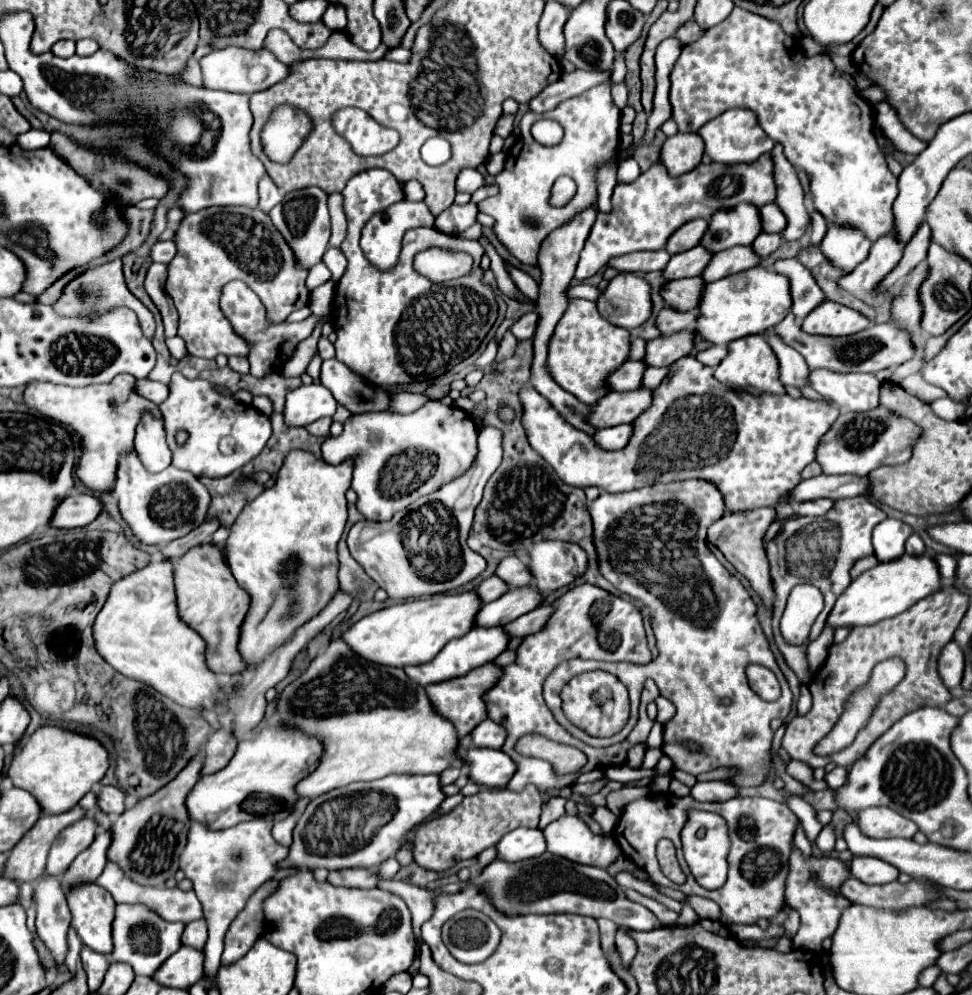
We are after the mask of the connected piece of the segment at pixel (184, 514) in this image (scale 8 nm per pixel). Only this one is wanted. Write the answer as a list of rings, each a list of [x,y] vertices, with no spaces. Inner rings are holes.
[[[136,451],[124,453],[118,459],[118,471],[114,481],[114,497],[118,499],[120,513],[130,525],[132,533],[148,545],[164,547],[168,541],[180,539],[196,525],[204,523],[210,497],[206,487],[190,471],[168,467],[158,475],[152,475],[140,463]]]

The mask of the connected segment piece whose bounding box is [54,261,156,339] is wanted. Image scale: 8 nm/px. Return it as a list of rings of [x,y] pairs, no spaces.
[[[112,261],[112,263],[106,263],[106,265],[94,267],[94,269],[86,271],[84,275],[76,277],[76,279],[64,289],[64,295],[54,303],[54,309],[56,309],[60,315],[76,315],[76,313],[90,313],[92,309],[108,309],[108,305],[124,305],[124,307],[130,307],[130,309],[138,315],[140,327],[142,327],[142,331],[146,331],[146,337],[152,339],[154,329],[156,329],[154,317],[152,317],[152,313],[128,291],[128,287],[126,287],[126,283],[124,283],[124,275],[122,275],[122,261]]]

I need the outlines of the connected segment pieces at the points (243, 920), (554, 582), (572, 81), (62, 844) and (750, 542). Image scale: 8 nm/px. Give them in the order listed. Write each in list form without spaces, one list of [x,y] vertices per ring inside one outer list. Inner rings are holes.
[[[272,879],[272,881],[264,883],[260,889],[256,889],[256,893],[248,899],[246,907],[236,917],[236,921],[232,921],[232,925],[226,933],[226,939],[224,939],[224,953],[222,953],[224,965],[244,957],[244,953],[248,953],[248,949],[264,933],[262,903],[270,893],[276,891],[276,887],[278,887],[278,881]]]
[[[540,541],[530,547],[530,571],[536,587],[544,593],[556,591],[582,577],[588,569],[586,551],[568,541]]]
[[[580,69],[563,73],[556,82],[548,85],[540,94],[530,99],[530,109],[536,113],[544,113],[548,109],[554,109],[562,101],[580,95],[586,89],[598,83],[604,83],[608,79],[610,79],[610,73],[584,73]]]
[[[84,817],[84,821],[76,821],[76,825],[70,825],[60,833],[60,837],[54,841],[50,855],[48,855],[48,865],[46,865],[46,875],[60,877],[72,861],[92,845],[94,841],[94,831],[96,831],[96,821],[94,817]]]
[[[752,509],[748,513],[726,513],[720,517],[716,523],[710,525],[708,529],[708,541],[716,545],[722,555],[740,571],[752,585],[752,589],[764,599],[766,605],[772,605],[774,589],[772,589],[772,579],[768,573],[768,559],[764,551],[764,533],[768,525],[774,521],[774,509]]]

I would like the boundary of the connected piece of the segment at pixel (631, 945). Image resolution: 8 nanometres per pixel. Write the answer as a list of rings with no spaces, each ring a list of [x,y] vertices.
[[[626,927],[618,929],[618,933],[616,933],[616,949],[618,949],[620,957],[622,957],[622,963],[630,965],[636,951],[638,951],[636,941],[630,937],[630,929],[626,929]]]

